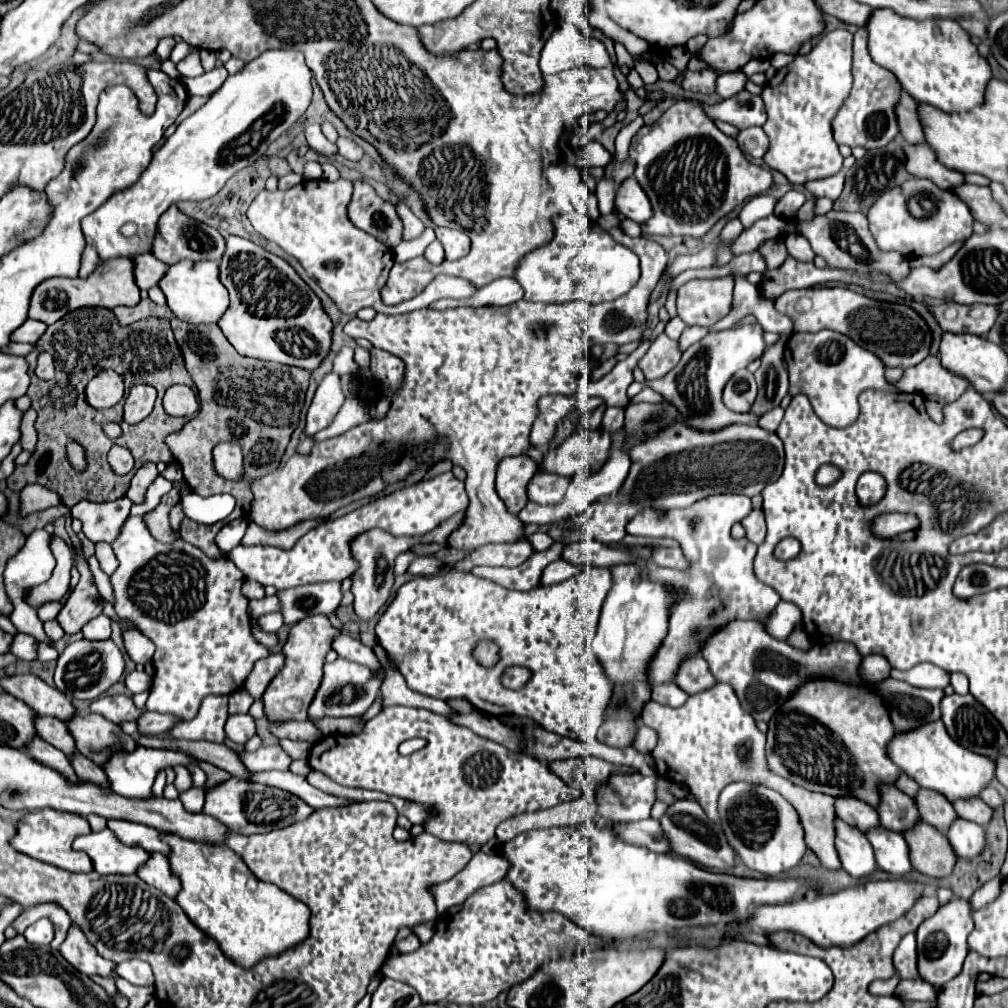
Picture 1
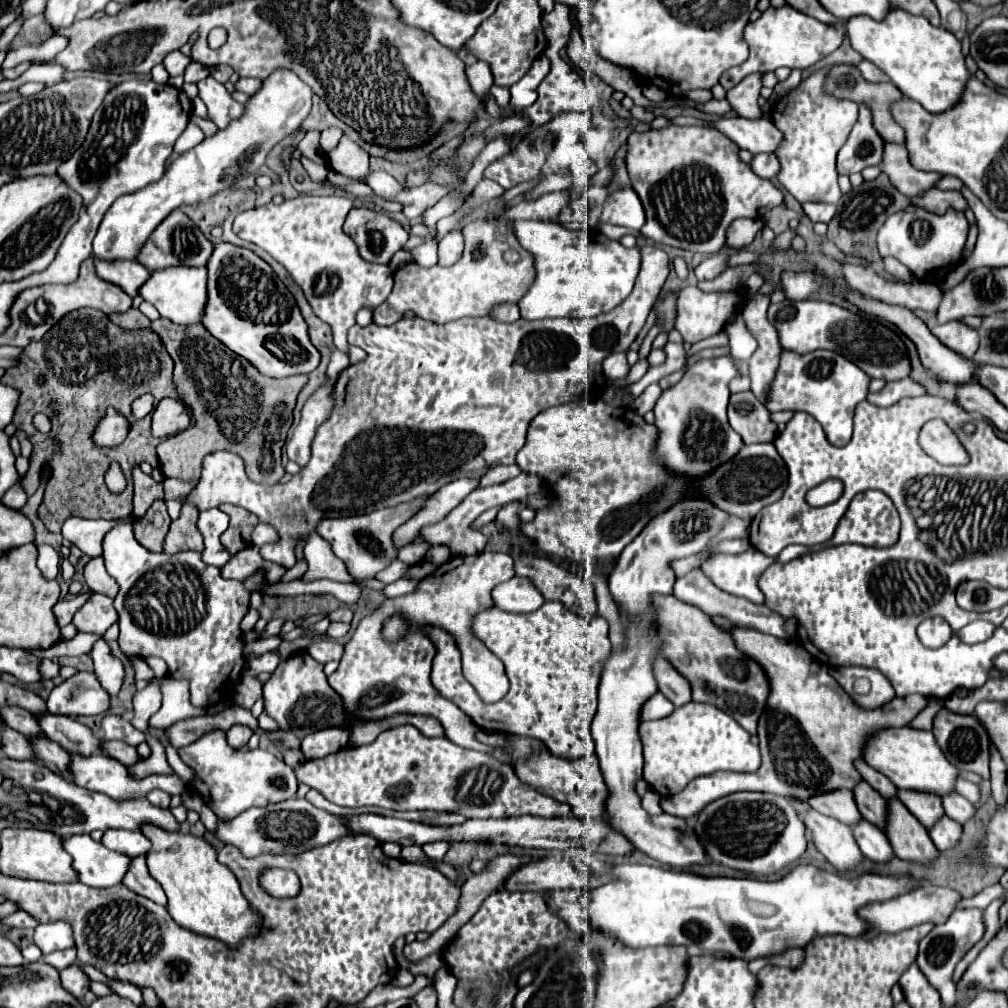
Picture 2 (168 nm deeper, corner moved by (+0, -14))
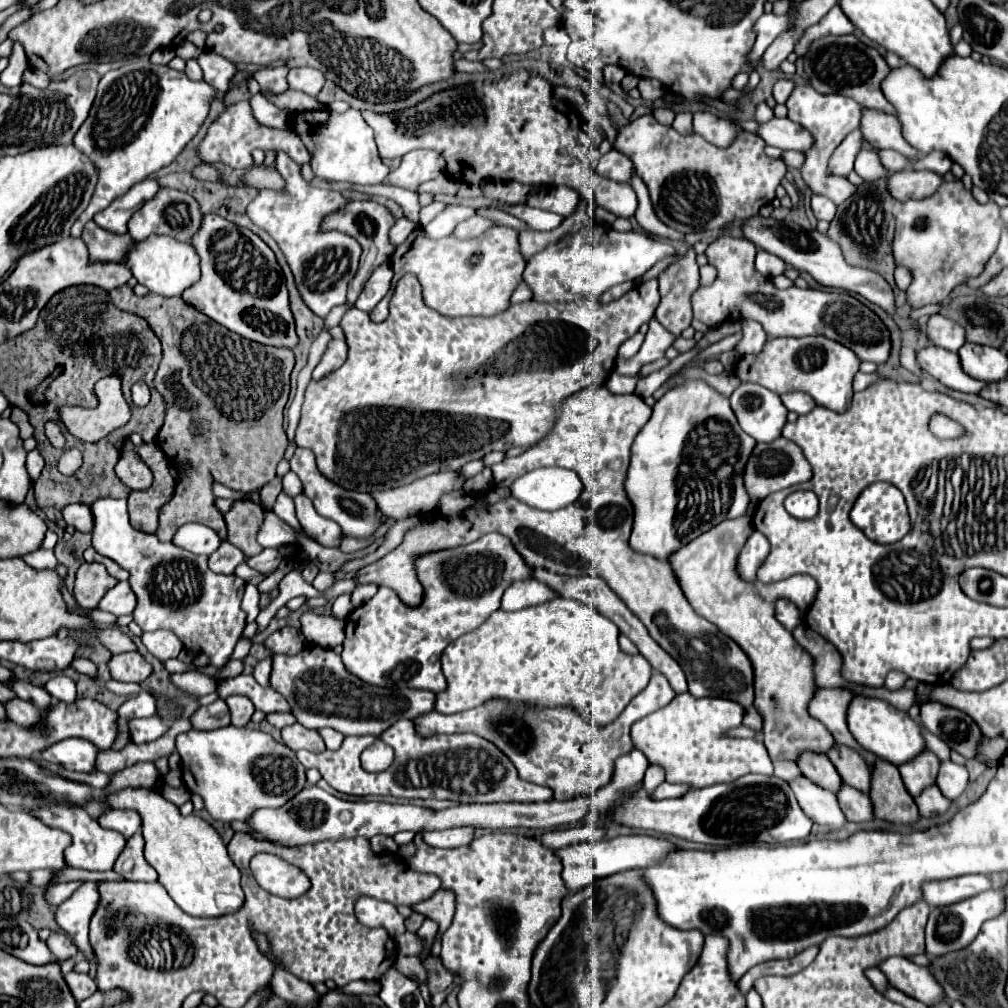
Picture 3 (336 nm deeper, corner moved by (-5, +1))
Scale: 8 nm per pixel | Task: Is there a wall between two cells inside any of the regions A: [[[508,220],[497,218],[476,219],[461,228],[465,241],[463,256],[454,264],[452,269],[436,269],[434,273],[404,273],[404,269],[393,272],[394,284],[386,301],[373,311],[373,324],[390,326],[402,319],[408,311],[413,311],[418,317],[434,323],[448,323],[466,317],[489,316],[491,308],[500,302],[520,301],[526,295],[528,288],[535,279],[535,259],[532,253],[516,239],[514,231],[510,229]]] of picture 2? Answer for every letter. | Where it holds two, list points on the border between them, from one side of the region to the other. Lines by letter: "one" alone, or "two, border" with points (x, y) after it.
A: one

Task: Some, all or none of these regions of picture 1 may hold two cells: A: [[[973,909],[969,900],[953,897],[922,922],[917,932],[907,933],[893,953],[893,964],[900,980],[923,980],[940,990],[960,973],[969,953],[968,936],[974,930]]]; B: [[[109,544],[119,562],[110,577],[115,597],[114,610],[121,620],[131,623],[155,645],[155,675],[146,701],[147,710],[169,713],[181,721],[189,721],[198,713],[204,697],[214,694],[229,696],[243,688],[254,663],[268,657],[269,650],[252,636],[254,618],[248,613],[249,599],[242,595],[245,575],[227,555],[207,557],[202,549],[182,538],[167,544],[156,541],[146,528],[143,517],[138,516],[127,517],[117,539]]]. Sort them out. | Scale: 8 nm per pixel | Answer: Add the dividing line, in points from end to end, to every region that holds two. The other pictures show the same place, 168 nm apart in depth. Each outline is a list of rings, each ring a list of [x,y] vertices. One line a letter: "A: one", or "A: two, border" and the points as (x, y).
A: two, border (915, 933), (916, 968), (921, 979)
B: one

